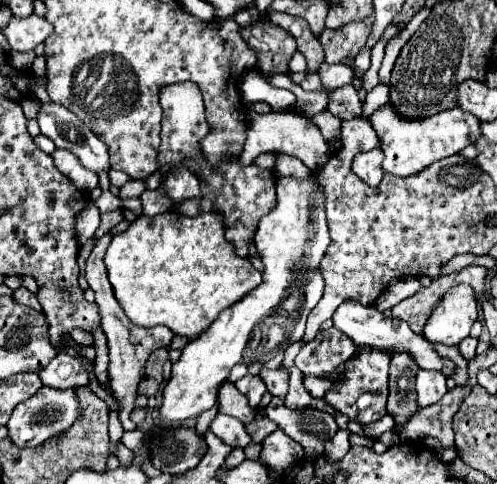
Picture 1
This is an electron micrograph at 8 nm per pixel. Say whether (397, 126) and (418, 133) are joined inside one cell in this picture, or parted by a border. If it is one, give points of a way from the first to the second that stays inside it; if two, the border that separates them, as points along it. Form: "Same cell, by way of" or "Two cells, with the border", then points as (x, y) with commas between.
Same cell, by way of (407, 133)

